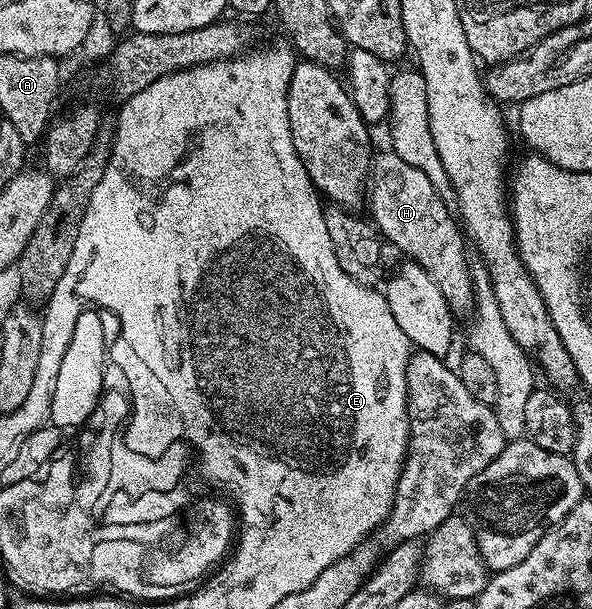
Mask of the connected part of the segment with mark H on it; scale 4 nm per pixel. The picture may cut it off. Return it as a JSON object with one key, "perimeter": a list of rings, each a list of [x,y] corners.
{"perimeter":[[[385,149],[382,155],[381,152],[374,154],[371,186],[367,191],[367,208],[372,222],[388,242],[390,239],[405,254],[406,260],[418,263],[433,278],[450,309],[461,313],[474,306],[475,279],[469,276],[466,236],[451,207],[449,212],[448,205],[441,199],[444,199],[442,192],[431,185],[427,173],[415,169],[415,165],[407,165],[407,161],[392,149]]]}

